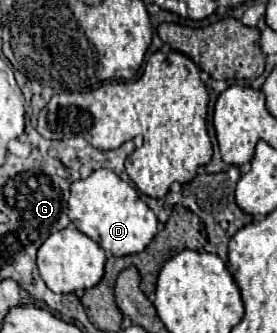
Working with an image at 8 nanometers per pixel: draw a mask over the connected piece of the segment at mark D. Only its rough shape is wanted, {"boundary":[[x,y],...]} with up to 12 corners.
{"boundary":[[111,169],[71,183],[69,219],[107,255],[145,251],[157,217]]}

